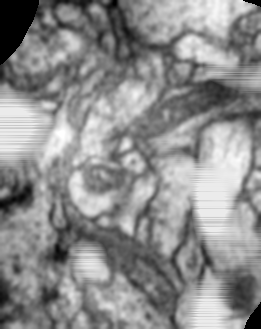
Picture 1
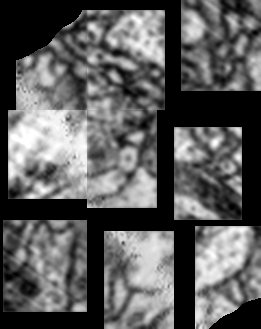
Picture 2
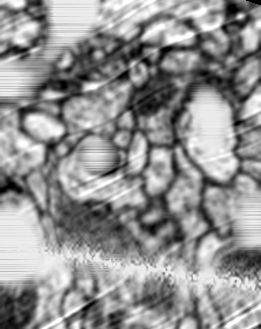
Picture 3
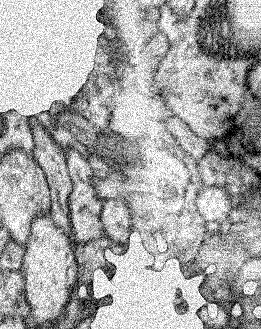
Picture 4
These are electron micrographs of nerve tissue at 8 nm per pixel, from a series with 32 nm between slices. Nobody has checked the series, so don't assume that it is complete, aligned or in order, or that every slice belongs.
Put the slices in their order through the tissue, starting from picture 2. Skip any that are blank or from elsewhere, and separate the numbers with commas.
2, 1, 4, 3

